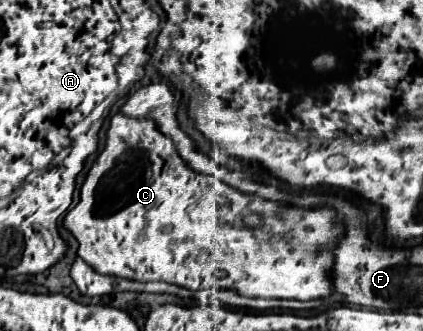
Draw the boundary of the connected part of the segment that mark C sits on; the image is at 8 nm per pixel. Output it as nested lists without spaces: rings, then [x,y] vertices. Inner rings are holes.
[[[116,114],[110,122],[110,128],[106,132],[106,144],[104,150],[98,154],[94,160],[92,168],[88,170],[84,184],[80,188],[80,202],[74,206],[66,218],[64,218],[64,228],[78,240],[78,256],[82,256],[94,270],[106,274],[106,276],[120,276],[120,278],[130,278],[130,280],[140,280],[140,282],[150,282],[150,280],[162,280],[168,284],[176,284],[182,288],[190,290],[202,290],[202,288],[234,288],[240,294],[246,296],[260,296],[260,298],[288,298],[288,300],[314,300],[328,296],[332,292],[330,286],[330,266],[334,262],[332,250],[340,240],[342,226],[336,222],[336,212],[332,208],[320,208],[320,210],[298,210],[290,208],[280,202],[270,202],[262,200],[258,196],[246,196],[240,194],[238,190],[218,182],[212,176],[206,174],[194,174],[182,158],[178,158],[174,144],[164,134],[158,134],[150,122],[134,122],[132,118],[122,118]]]

